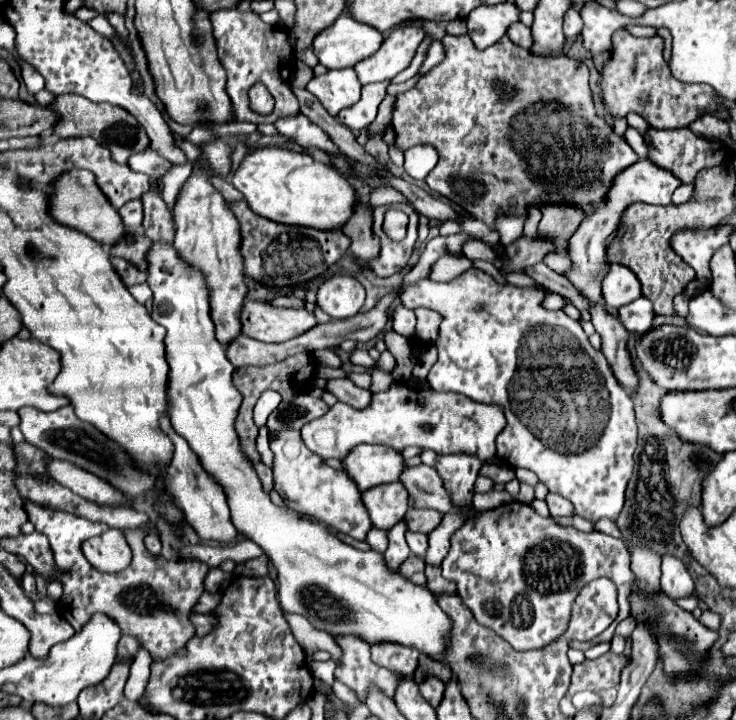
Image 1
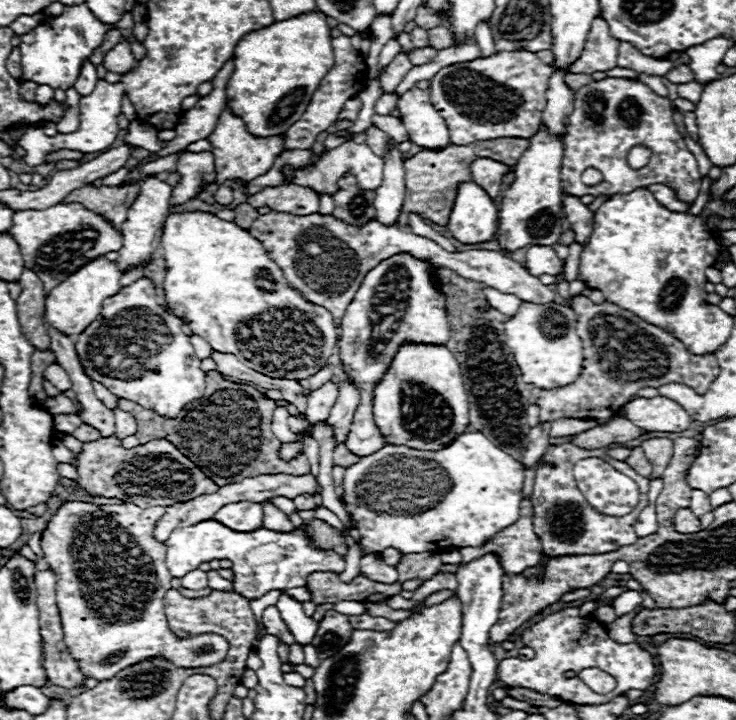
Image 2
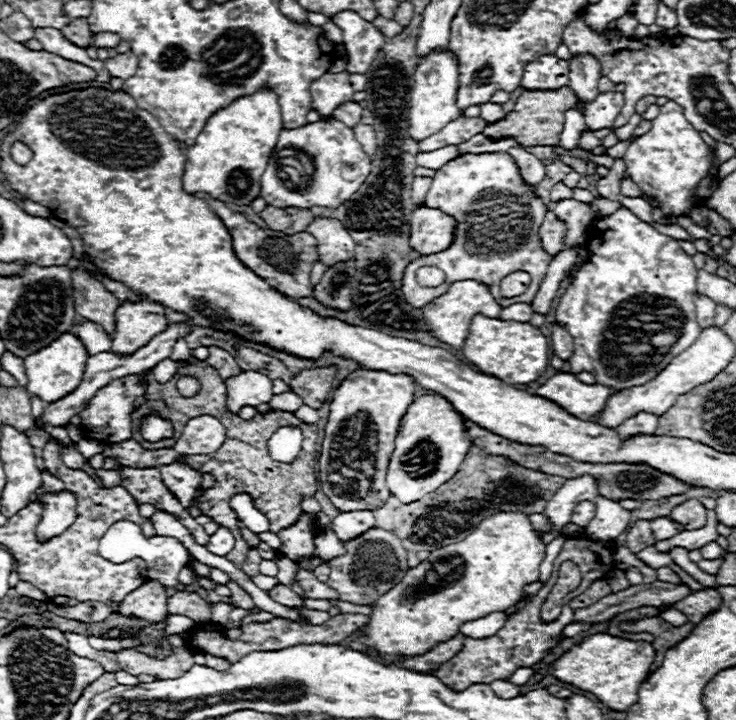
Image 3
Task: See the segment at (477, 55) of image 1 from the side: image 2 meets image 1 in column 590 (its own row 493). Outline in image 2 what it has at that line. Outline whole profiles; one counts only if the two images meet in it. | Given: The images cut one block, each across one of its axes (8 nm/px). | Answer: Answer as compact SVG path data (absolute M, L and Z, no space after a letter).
M114 436L100 438L96 442L82 444L82 454L76 460L80 476L78 486L86 488L90 494L120 498L142 508L156 504L172 506L218 490L218 486L168 440L152 440L126 450Z

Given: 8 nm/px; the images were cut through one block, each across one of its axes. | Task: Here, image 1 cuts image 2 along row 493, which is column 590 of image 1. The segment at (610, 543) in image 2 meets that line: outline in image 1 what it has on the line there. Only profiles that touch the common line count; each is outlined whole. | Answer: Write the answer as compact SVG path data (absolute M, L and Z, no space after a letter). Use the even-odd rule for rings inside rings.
M508 502L494 510L478 512L452 534L450 542L450 552L440 566L442 576L456 582L458 596L474 618L508 640L516 650L542 648L558 638L566 630L568 608L574 596L594 578L606 576L614 580L620 596L618 618L596 640L572 642L570 648L584 652L594 644L610 642L618 622L630 614L628 594L634 576L622 538L604 532L584 534L572 526L560 526L552 518L538 516L528 504ZM512 602L516 606L514 614Z

